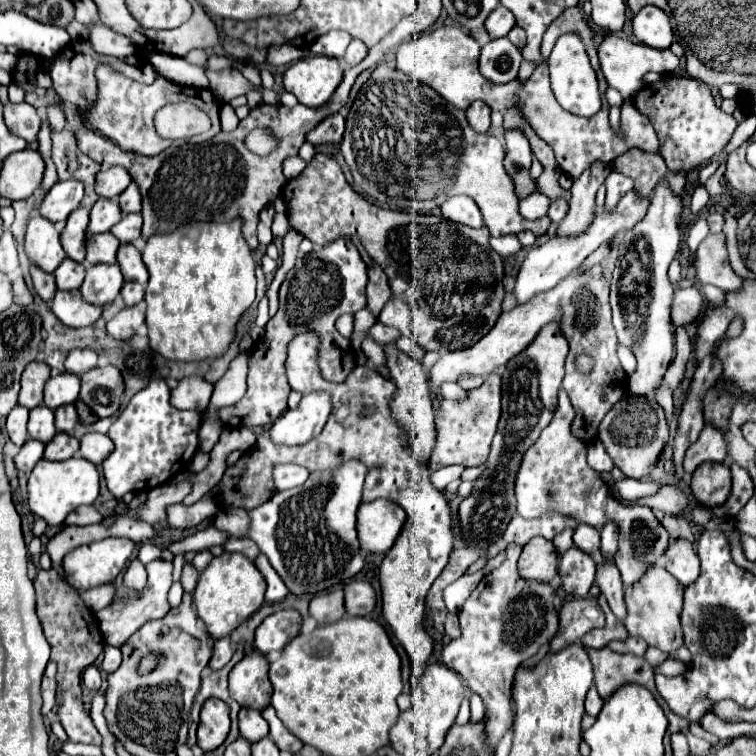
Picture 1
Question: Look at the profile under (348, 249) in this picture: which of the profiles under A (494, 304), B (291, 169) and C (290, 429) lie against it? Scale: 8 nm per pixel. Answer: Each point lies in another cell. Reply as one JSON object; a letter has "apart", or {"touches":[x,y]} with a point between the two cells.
{"A":{"touches":[333,241]},"B":"apart","C":{"touches":[277,418]}}

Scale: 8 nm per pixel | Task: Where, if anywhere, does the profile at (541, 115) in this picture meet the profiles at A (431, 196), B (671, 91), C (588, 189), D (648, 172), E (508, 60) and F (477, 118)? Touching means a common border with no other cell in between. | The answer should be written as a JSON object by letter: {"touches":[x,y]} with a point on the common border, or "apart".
{"A":{"touches":[430,87]},"B":{"touches":[649,122]},"C":{"touches":[590,165]},"D":{"touches":[633,148]},"E":{"touches":[485,76]},"F":{"touches":[479,100]}}

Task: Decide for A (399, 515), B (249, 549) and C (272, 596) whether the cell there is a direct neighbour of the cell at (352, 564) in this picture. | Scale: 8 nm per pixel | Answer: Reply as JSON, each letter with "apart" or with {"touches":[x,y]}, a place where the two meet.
{"A":{"touches":[357,531]},"B":{"touches":[255,542]},"C":{"touches":[276,572]}}

